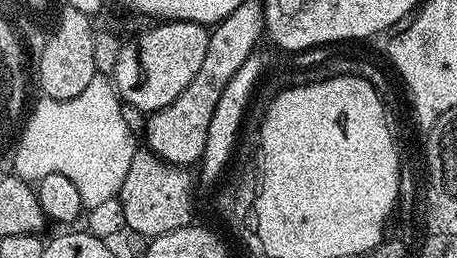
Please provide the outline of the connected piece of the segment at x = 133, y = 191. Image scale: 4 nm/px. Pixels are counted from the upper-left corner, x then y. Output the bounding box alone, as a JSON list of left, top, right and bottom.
[119,147,194,239]

